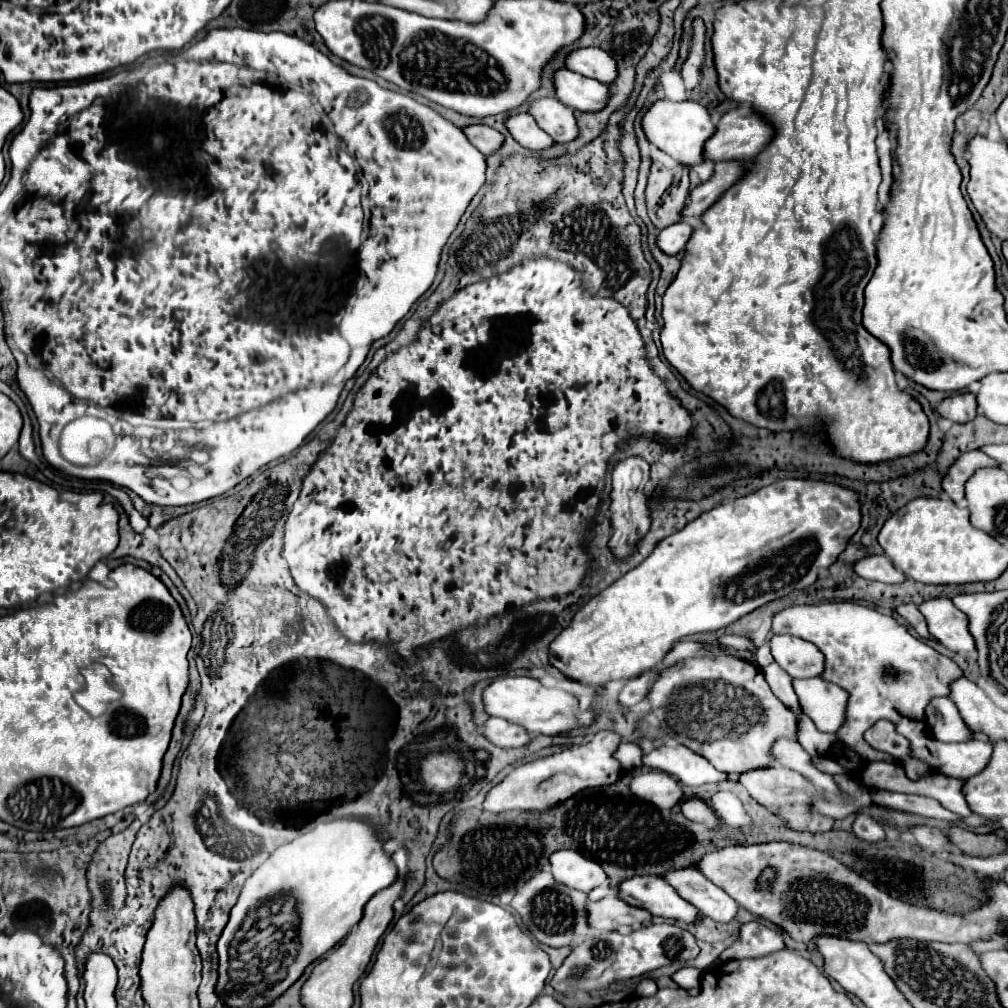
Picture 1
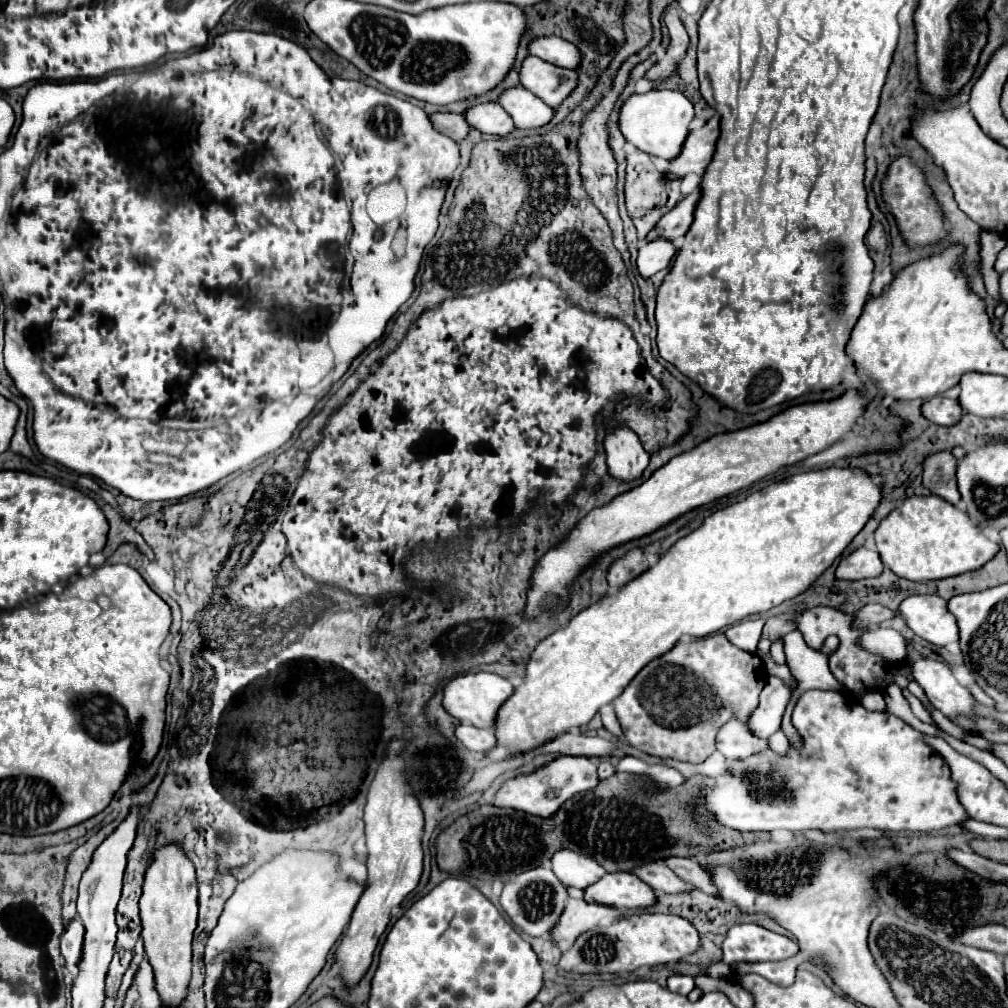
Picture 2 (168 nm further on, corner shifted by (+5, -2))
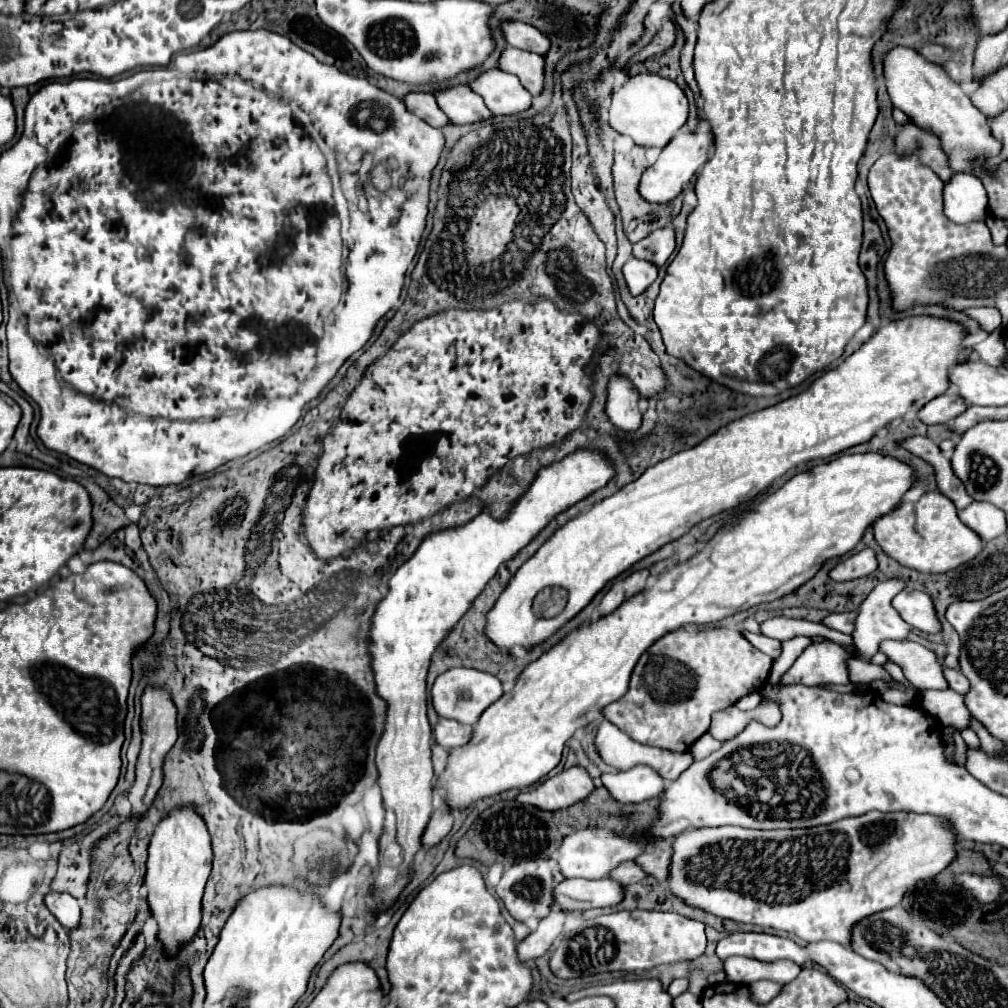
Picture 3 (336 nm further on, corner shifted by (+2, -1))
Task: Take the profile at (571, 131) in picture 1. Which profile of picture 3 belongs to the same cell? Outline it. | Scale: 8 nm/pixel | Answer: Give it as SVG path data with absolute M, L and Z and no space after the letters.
M502 69L482 73L470 87L482 95L486 107L494 115L516 115L532 107L530 91L526 91L514 75Z

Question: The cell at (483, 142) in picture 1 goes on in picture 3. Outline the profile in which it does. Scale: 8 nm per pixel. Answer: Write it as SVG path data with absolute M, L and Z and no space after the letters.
M410 93L410 95L406 95L404 103L414 115L418 115L420 119L424 119L426 123L430 123L436 129L450 125L450 119L444 115L444 111L438 107L434 95L430 95L430 93Z

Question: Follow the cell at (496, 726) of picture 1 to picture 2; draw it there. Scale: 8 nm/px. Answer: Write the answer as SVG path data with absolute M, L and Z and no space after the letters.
M459 724L455 728L455 736L463 746L467 746L473 752L489 752L495 746L495 732L493 730L475 728L471 724Z

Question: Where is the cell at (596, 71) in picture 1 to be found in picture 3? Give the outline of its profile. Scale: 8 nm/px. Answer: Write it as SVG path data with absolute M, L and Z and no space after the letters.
M510 21L510 23L502 23L504 35L508 45L522 49L522 51L532 51L538 55L546 55L550 51L550 39L548 35L544 35L542 31L538 31L532 25L520 23L520 21Z

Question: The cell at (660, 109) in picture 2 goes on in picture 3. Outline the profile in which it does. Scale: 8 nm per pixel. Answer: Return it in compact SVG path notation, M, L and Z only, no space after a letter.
M654 73L636 75L612 93L612 105L606 119L614 131L630 135L636 145L664 149L670 139L674 139L676 131L688 121L688 99L684 91L670 79Z

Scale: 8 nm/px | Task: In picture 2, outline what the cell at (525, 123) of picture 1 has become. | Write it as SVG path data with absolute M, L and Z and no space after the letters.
M495 102L477 104L469 110L465 110L463 116L471 128L477 128L483 134L507 136L515 128L511 122L511 116Z

